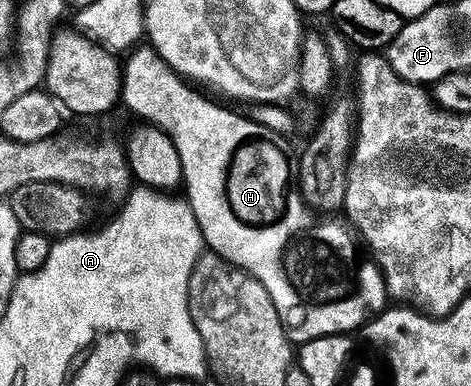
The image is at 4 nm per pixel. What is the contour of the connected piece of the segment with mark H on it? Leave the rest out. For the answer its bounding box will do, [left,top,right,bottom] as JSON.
[123,44,389,344]

